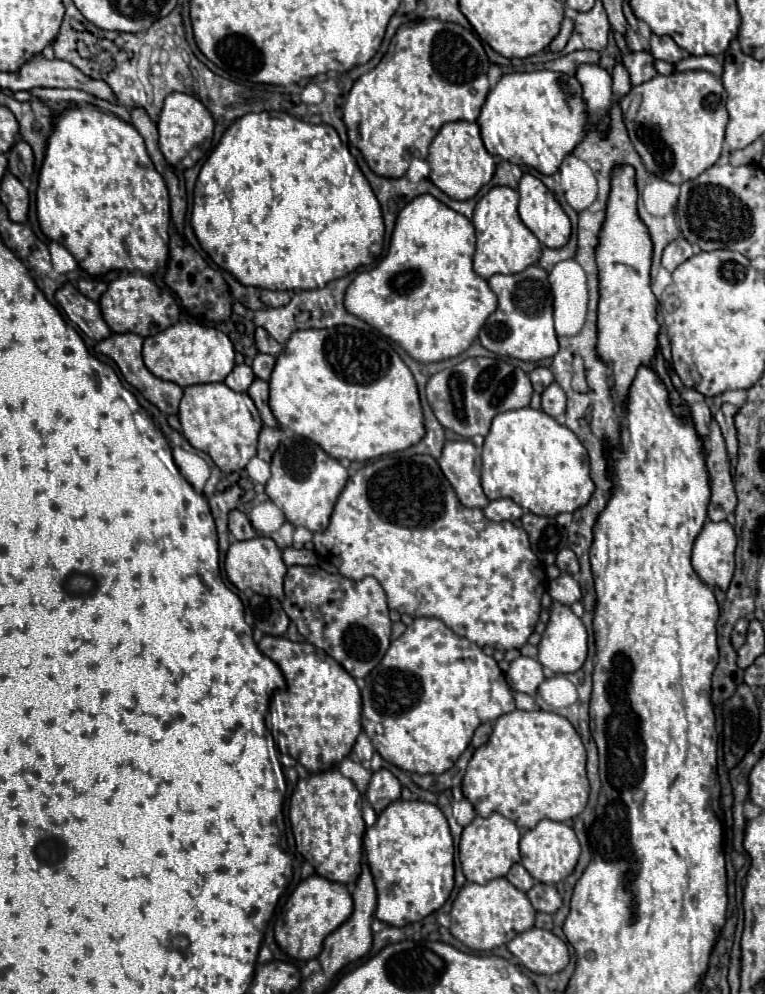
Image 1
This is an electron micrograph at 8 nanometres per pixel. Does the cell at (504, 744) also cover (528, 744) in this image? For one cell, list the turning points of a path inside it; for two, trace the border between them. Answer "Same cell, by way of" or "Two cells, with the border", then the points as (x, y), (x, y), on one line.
Same cell, by way of (515, 745)

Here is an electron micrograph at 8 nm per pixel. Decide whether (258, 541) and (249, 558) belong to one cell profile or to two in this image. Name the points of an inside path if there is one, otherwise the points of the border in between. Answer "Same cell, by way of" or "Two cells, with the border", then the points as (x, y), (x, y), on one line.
Same cell, by way of (253, 551)

